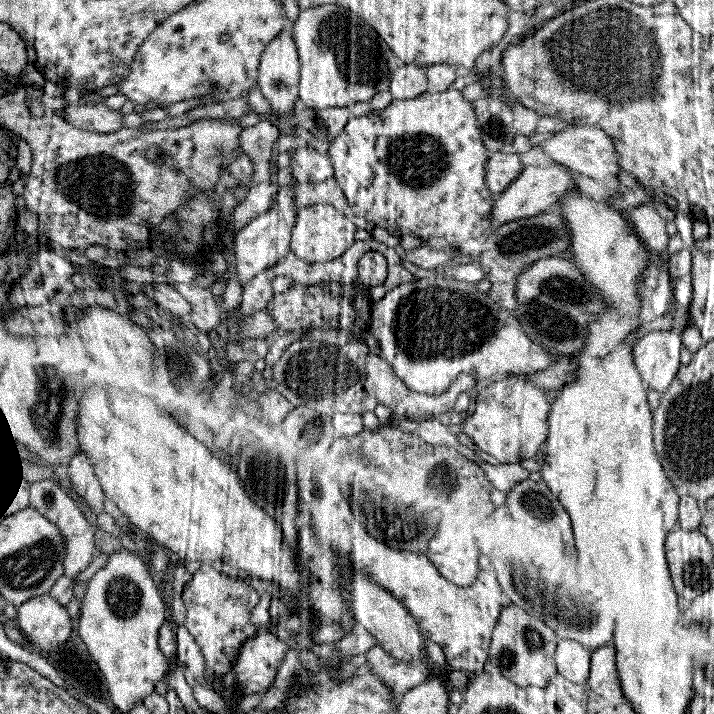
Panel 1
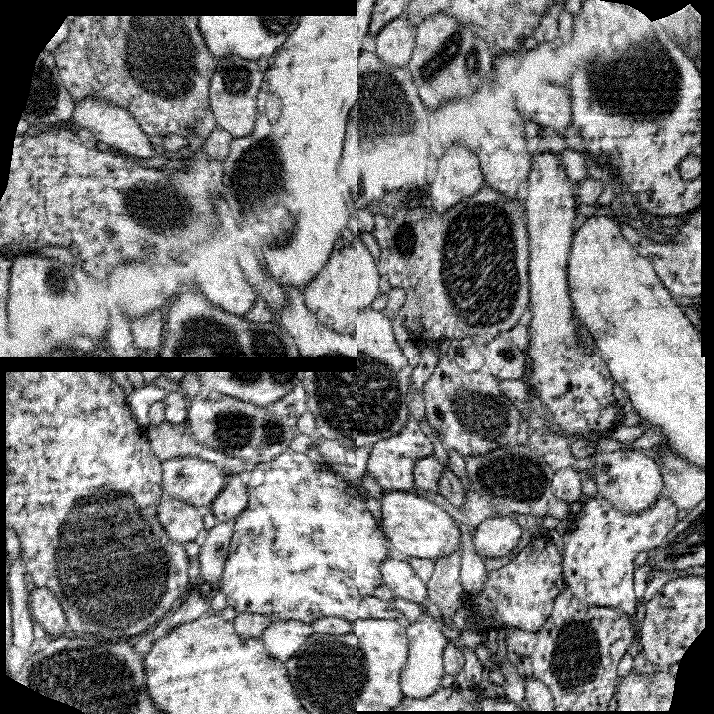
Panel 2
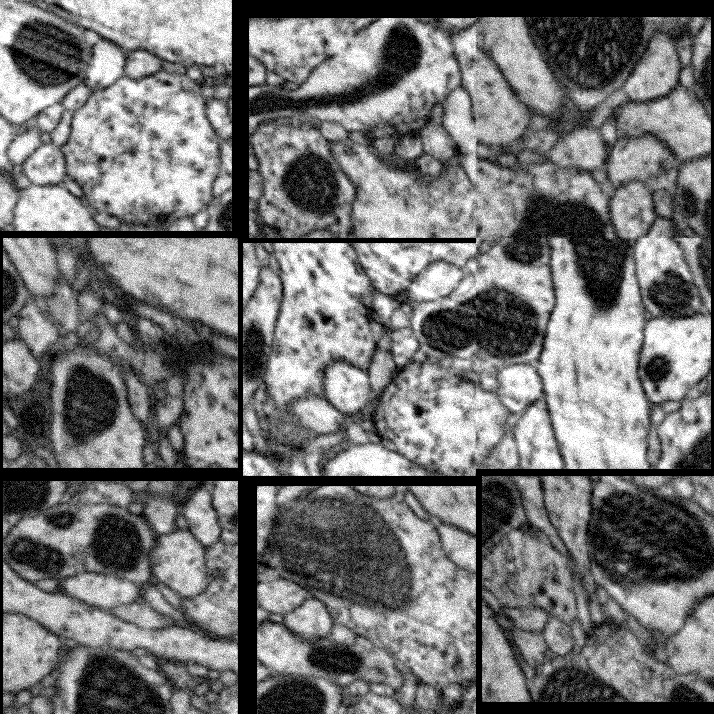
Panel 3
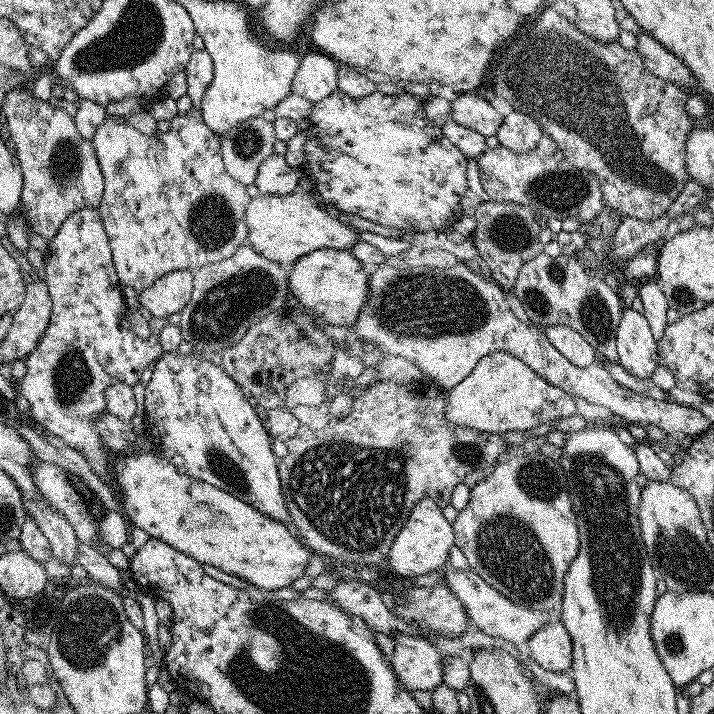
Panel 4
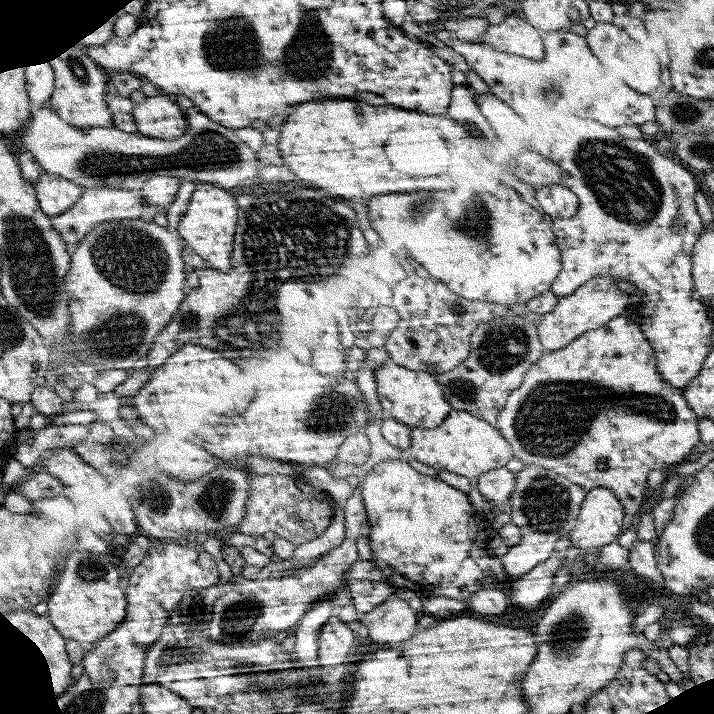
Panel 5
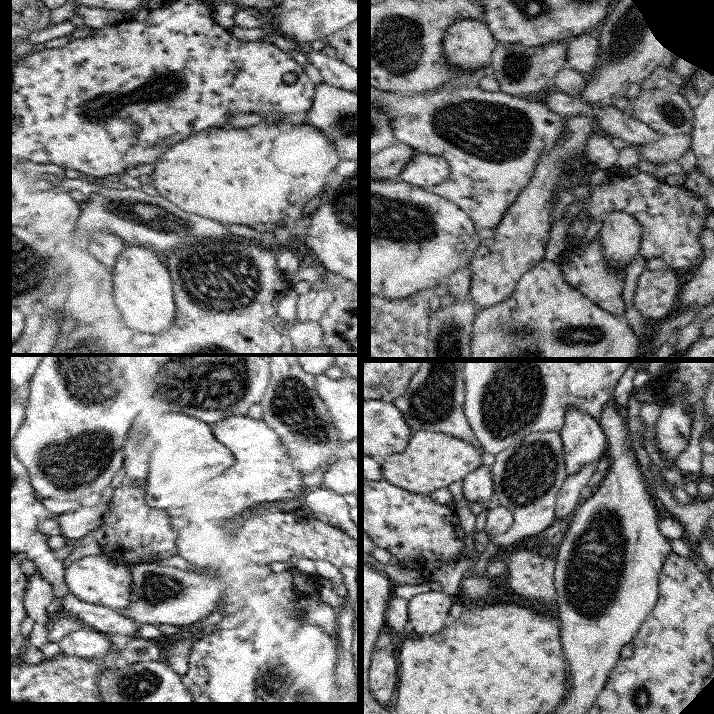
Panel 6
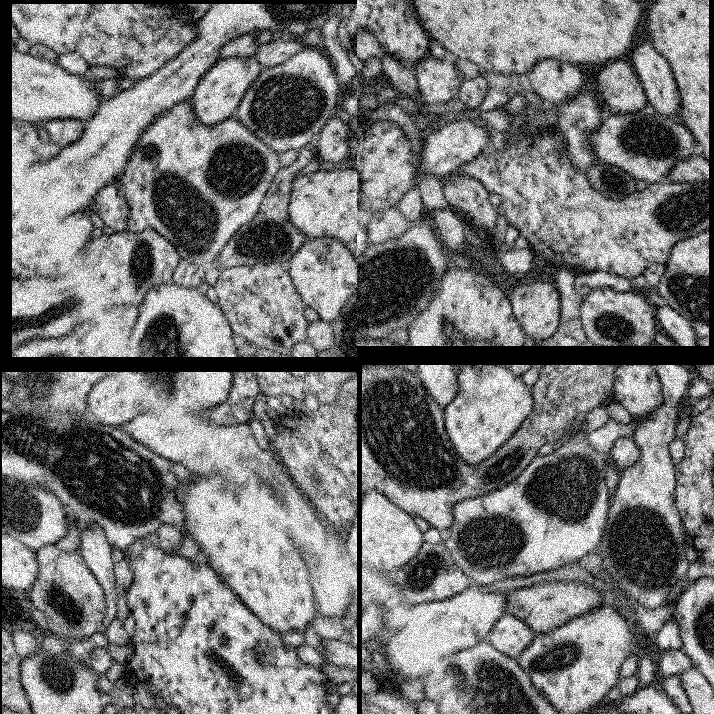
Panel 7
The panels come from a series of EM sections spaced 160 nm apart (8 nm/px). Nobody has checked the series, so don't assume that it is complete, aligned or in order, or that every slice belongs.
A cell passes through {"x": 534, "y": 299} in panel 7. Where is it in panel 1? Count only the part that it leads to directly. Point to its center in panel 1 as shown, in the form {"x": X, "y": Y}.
{"x": 657, "y": 352}

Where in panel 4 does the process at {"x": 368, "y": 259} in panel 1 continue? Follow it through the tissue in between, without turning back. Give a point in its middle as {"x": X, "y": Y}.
{"x": 325, "y": 279}

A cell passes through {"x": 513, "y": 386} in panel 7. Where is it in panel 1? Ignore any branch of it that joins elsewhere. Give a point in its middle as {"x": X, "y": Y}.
{"x": 508, "y": 424}

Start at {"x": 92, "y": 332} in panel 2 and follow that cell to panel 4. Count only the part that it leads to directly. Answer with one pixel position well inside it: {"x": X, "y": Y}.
{"x": 653, "y": 299}

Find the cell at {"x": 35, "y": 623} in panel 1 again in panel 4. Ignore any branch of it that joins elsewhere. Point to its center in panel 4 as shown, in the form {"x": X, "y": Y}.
{"x": 19, "y": 577}

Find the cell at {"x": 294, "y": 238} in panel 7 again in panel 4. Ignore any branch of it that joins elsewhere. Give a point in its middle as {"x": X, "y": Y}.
{"x": 223, "y": 301}

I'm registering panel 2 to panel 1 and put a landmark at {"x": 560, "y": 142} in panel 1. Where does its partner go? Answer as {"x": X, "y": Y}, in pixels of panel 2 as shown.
{"x": 179, "y": 512}

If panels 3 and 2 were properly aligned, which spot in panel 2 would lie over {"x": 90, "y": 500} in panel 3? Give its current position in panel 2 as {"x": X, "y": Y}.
{"x": 192, "y": 378}

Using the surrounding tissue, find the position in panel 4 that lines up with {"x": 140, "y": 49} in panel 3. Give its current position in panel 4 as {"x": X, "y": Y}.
{"x": 368, "y": 61}

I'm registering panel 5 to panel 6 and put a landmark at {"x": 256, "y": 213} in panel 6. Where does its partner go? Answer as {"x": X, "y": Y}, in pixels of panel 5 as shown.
{"x": 354, "y": 187}

